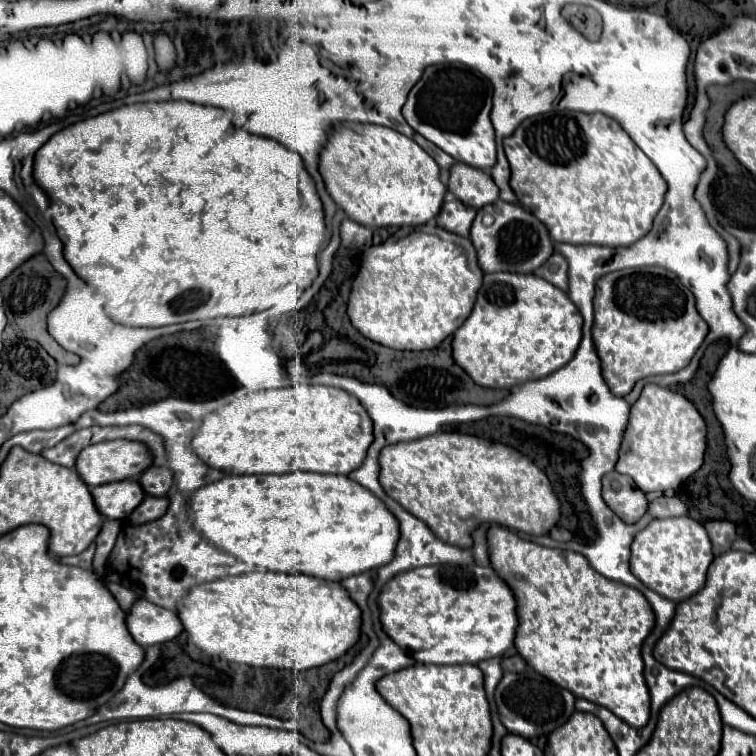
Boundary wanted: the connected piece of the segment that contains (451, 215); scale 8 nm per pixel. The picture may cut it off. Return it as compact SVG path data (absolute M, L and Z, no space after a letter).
M452 200L452 202L442 204L440 214L436 216L436 224L448 232L454 232L462 238L468 238L468 230L470 230L474 216L476 216L474 208L460 204L460 200Z

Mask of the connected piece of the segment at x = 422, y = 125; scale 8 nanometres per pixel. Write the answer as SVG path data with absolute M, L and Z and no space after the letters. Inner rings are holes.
M428 66L422 78L416 82L416 86L410 90L402 114L418 134L434 142L454 160L470 164L480 170L490 170L496 164L494 126L490 120L490 92L492 84L482 74L476 74L466 66Z

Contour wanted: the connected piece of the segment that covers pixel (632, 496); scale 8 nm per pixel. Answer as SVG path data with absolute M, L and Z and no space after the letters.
M610 472L602 478L602 498L608 508L628 524L634 524L648 506L646 494L640 492L640 488L636 488L628 476L622 476L618 472Z

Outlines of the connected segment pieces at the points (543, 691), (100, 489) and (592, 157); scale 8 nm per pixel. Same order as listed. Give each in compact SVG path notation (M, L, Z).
M526 668L524 672L504 672L494 692L500 722L508 732L520 734L524 738L548 736L554 728L564 724L574 712L574 700L576 698L572 692L556 686L532 668Z
M136 480L110 482L90 488L96 510L110 520L126 520L132 510L144 500L144 490Z
M548 112L548 114L540 114L534 118L528 118L520 124L520 128L516 128L516 132L508 138L504 138L504 152L506 158L510 162L510 188L514 190L518 204L528 210L532 216L536 216L546 228L548 234L554 242L568 242L568 244L598 244L598 246L610 246L610 248L618 248L618 246L630 246L636 240L640 240L650 228L652 228L652 220L656 216L656 212L660 210L662 202L664 202L664 194L666 194L666 182L660 176L658 168L650 162L650 158L632 142L632 138L622 130L622 126L604 116L604 114L584 114L584 112Z

